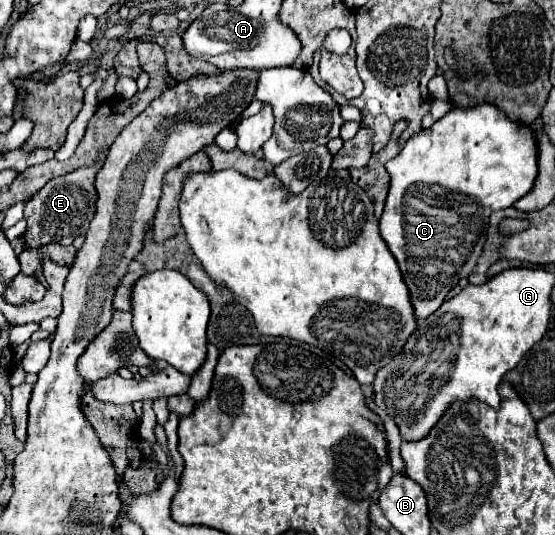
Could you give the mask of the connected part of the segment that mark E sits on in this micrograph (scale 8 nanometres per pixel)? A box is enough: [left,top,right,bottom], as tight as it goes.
[24,166,98,248]

